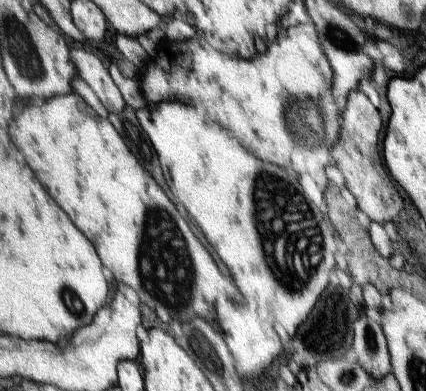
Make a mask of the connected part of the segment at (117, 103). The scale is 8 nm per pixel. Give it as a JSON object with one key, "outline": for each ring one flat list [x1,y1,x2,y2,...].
{"outline":[[78,47,70,49,70,56,76,63,74,68,78,69,78,78,87,81,98,92,111,113,124,113,128,103,106,63,98,55]]}

